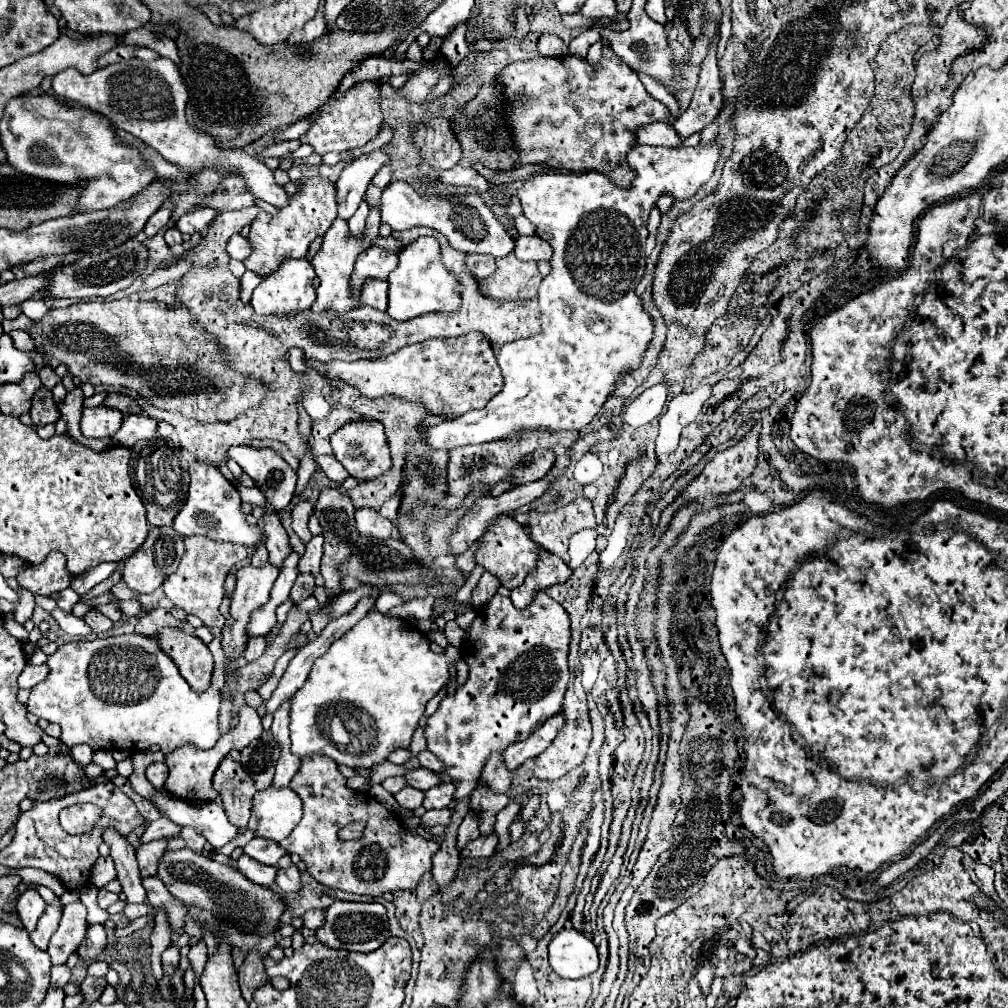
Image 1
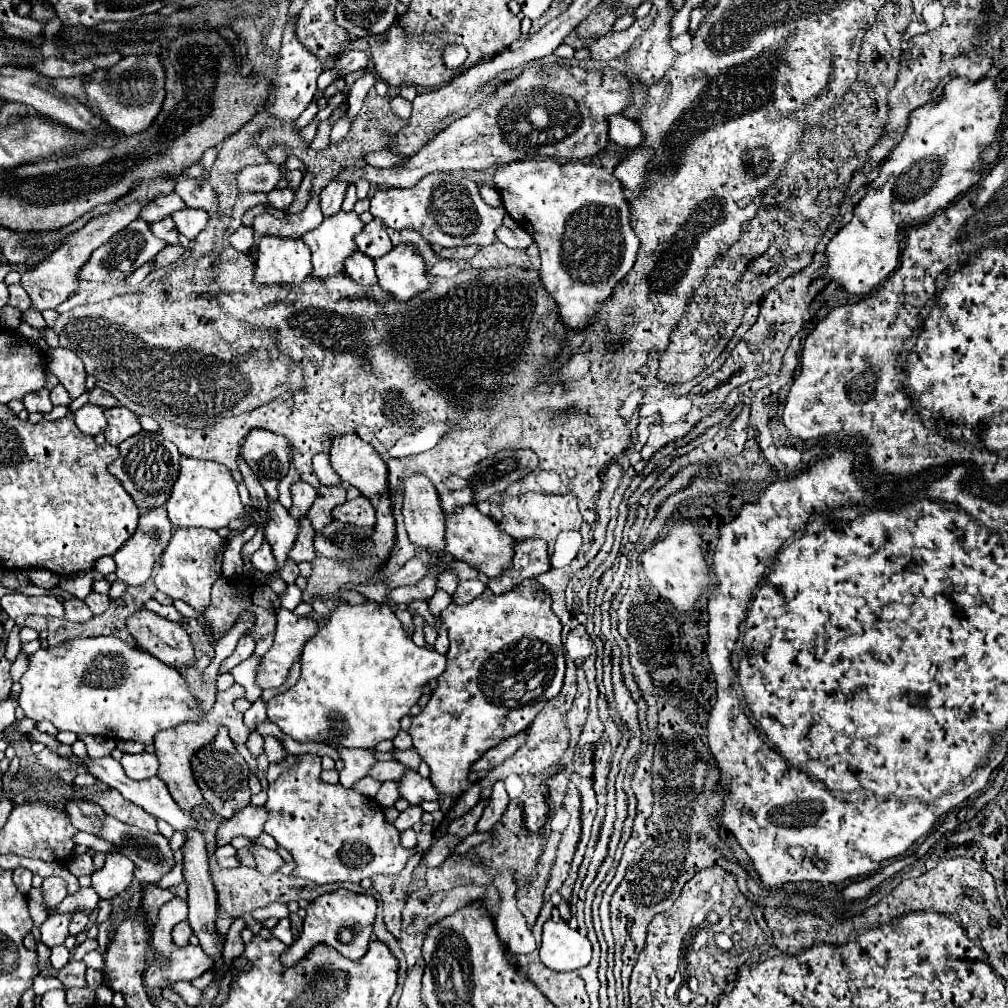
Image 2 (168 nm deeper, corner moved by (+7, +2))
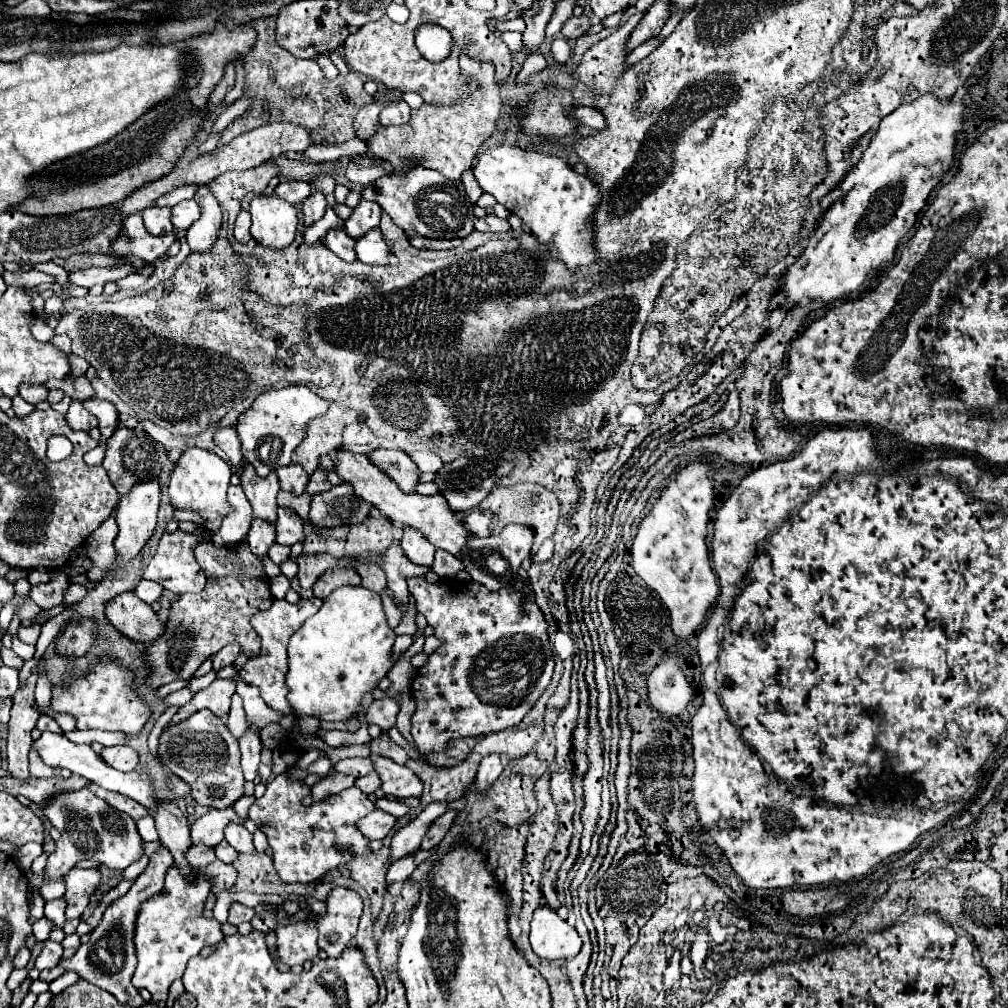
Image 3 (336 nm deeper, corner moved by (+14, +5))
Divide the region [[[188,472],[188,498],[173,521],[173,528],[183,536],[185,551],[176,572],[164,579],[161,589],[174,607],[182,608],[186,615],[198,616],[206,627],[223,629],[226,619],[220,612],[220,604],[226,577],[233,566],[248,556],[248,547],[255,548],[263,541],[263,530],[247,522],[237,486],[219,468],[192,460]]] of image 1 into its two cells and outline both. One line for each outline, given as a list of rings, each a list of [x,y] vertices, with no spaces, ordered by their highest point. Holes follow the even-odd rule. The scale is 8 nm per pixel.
[[[192,460],[189,465],[188,498],[184,506],[174,516],[173,528],[180,536],[207,536],[217,541],[232,541],[255,548],[263,541],[263,530],[258,525],[250,525],[242,513],[241,496],[237,486],[222,475],[219,468]]]
[[[201,535],[183,537],[183,541],[184,555],[176,572],[164,579],[161,589],[172,600],[174,607],[182,608],[186,615],[198,616],[206,627],[223,629],[226,619],[220,612],[220,604],[225,595],[224,582],[230,569],[248,556],[249,548],[232,541],[217,541]]]

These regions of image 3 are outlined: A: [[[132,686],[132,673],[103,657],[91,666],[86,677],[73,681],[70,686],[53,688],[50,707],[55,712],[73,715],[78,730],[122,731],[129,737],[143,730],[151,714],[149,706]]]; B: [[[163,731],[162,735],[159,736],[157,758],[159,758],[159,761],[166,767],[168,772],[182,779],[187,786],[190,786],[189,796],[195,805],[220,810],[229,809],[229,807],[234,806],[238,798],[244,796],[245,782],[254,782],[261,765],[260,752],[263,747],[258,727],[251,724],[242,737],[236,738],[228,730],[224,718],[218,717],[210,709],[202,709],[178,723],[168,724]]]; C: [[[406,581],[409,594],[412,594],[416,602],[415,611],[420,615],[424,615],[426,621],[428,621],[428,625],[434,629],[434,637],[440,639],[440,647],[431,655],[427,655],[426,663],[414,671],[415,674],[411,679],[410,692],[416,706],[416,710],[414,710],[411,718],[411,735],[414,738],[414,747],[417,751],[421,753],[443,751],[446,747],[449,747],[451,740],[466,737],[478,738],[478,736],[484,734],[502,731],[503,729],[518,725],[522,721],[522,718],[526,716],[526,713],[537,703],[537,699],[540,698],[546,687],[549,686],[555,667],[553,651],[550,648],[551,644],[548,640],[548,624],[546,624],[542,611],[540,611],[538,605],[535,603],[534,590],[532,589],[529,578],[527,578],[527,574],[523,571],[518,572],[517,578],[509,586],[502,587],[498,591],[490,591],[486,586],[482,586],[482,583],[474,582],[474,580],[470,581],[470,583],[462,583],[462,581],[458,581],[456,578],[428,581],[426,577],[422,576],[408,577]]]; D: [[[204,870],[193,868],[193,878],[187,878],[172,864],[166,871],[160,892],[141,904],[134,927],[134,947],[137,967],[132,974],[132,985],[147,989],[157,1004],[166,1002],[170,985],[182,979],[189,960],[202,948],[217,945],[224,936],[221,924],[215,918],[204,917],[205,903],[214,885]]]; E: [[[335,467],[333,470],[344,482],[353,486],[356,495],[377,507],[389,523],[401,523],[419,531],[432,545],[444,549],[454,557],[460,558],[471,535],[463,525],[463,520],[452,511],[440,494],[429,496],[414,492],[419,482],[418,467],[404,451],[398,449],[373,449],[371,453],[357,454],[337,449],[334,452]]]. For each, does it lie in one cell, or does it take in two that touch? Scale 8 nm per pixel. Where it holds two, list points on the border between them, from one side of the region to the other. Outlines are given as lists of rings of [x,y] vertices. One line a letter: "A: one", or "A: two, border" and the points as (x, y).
A: one
B: two, border (239, 738), (239, 762), (245, 781)
C: one
D: one
E: two, border (367, 453), (367, 458), (380, 468), (401, 490), (413, 492)

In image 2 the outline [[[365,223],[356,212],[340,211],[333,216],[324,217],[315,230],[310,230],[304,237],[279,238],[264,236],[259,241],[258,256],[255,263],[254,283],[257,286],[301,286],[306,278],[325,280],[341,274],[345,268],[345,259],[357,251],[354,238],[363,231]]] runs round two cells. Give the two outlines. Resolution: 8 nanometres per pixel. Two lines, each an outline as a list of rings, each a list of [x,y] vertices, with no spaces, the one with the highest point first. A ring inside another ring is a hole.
[[[340,211],[333,216],[324,217],[318,228],[304,234],[302,240],[310,251],[313,279],[325,280],[344,271],[345,259],[357,251],[354,238],[363,231],[364,226],[365,223],[361,221],[356,212]]]
[[[264,236],[254,263],[254,283],[260,287],[301,286],[312,275],[310,251],[302,238]]]

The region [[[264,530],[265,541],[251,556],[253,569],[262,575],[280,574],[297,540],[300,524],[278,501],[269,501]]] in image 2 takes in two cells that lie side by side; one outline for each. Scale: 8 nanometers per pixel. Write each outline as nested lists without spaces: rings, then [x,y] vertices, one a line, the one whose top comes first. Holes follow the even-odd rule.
[[[269,501],[264,530],[264,540],[271,545],[272,554],[276,560],[276,569],[272,574],[280,574],[297,540],[300,524],[278,501]]]
[[[267,541],[262,543],[261,548],[251,556],[251,563],[257,574],[267,575],[276,569],[276,560],[273,557],[271,545]]]

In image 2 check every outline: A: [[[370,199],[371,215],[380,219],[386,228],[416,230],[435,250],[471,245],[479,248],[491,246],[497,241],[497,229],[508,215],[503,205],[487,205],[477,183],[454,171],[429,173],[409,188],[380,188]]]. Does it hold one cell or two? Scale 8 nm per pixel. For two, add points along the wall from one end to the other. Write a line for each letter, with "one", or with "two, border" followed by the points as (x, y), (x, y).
A: one

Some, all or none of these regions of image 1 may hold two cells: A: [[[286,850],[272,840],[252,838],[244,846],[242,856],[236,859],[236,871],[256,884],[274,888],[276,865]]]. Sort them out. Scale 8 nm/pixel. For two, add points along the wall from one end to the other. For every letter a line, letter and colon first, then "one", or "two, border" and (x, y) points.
A: two, border (242, 853), (247, 853), (261, 863), (274, 867)

